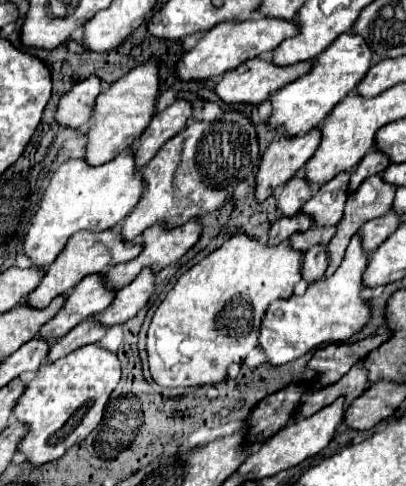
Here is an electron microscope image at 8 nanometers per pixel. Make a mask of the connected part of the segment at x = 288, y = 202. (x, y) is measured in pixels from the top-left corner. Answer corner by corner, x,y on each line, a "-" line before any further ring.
299,173
293,179
289,179
283,187
277,189
277,193
275,193
277,209
283,215
291,217
301,211
301,207
305,205
305,201
309,201
311,195
313,195
311,185
305,185
305,181
301,181
301,173

